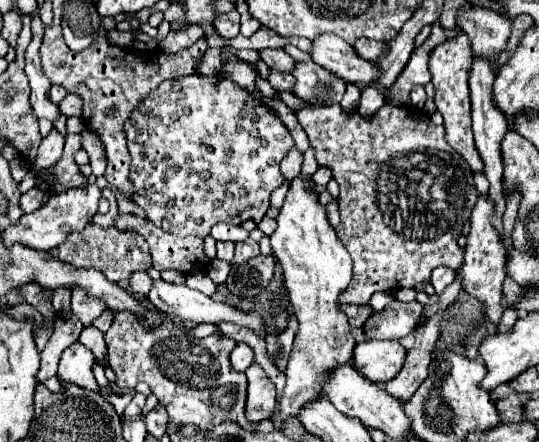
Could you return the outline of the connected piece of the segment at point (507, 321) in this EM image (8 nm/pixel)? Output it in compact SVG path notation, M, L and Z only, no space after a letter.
M506 309L504 315L502 315L502 321L498 325L498 331L500 333L506 333L516 323L516 319L518 319L518 311L516 309Z

